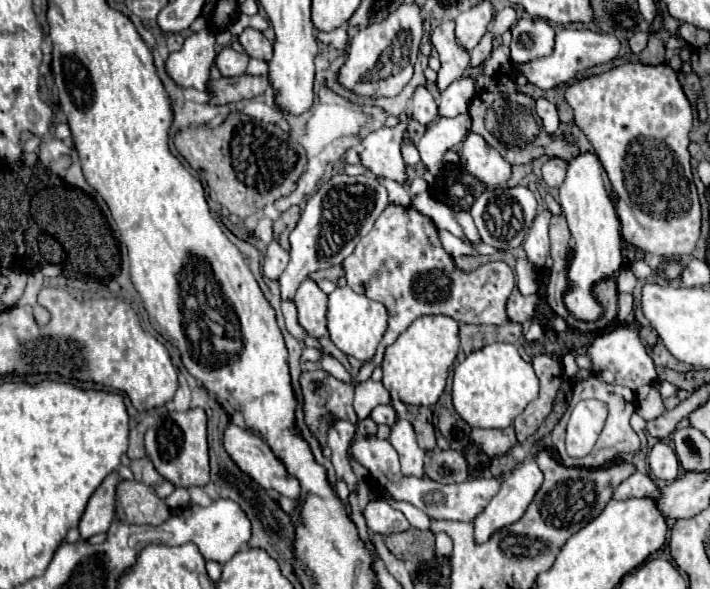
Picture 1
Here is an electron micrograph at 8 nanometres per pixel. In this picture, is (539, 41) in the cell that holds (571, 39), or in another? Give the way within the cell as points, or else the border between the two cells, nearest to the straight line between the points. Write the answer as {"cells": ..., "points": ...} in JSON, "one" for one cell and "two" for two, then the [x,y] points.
{"cells":"two","points":[[513,65],[515,63],[529,62],[535,60],[536,58],[541,58],[542,56],[550,55],[551,51],[554,49],[555,46],[555,32]]}

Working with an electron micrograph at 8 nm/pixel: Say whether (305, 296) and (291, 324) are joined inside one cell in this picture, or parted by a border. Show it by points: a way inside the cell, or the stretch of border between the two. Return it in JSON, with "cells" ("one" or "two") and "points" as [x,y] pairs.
{"cells":"two","points":[[293,299],[297,308],[298,324],[306,331],[306,334],[308,334],[308,336],[314,337],[320,343],[322,351]]}

